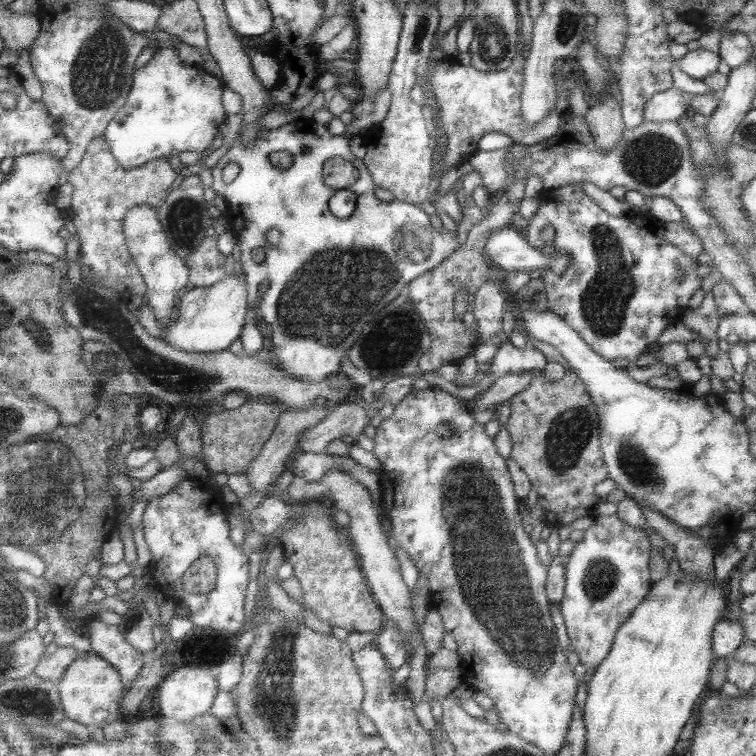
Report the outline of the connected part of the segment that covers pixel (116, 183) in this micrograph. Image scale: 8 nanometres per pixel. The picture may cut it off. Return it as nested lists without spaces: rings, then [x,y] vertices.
[[[102,136],[92,140],[87,155],[73,173],[68,182],[74,190],[70,208],[73,211],[72,222],[80,240],[81,276],[105,288],[112,288],[123,297],[133,295],[144,299],[148,288],[140,268],[129,252],[128,241],[124,233],[124,218],[133,207],[153,205],[157,210],[167,200],[171,184],[177,180],[177,170],[167,162],[151,161],[143,167],[125,169],[117,163],[107,139]]]

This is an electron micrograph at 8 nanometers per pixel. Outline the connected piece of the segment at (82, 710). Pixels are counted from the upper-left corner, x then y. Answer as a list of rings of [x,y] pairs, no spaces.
[[[91,650],[80,653],[70,664],[67,672],[58,682],[63,710],[71,720],[86,724],[90,728],[105,728],[108,724],[121,720],[121,703],[126,694],[126,686],[121,673],[114,664]]]

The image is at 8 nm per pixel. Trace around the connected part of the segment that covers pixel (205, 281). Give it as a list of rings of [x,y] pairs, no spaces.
[[[209,235],[202,240],[200,247],[193,251],[186,263],[190,268],[190,287],[207,288],[221,282],[228,277],[229,272],[225,268],[226,255],[220,251],[218,246],[218,237],[216,235]]]

